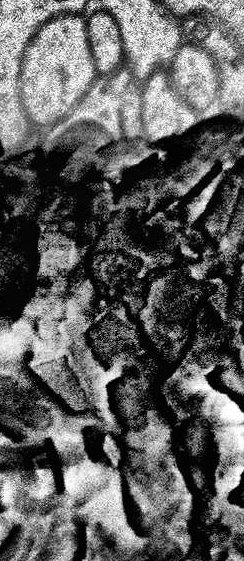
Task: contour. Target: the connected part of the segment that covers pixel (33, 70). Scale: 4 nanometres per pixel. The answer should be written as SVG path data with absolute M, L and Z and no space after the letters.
M85 16L51 18L51 22L42 26L39 34L31 38L27 54L23 54L21 93L30 121L40 126L59 122L59 118L63 118L63 114L67 114L71 106L87 94L87 86L91 86L97 75L95 62L91 62L91 42L87 42Z

